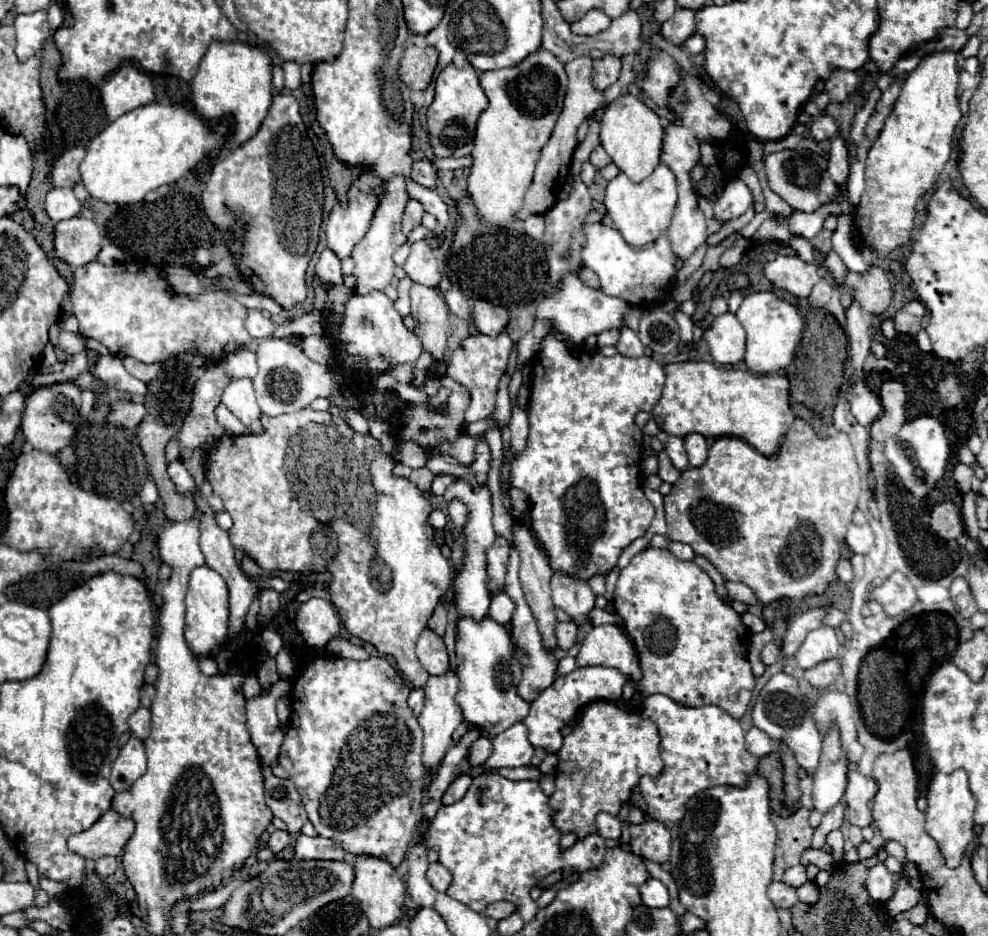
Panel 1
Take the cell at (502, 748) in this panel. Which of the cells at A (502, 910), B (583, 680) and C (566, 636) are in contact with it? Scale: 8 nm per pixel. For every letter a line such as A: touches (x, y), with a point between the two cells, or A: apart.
A: apart
B: touches (527, 734)
C: apart

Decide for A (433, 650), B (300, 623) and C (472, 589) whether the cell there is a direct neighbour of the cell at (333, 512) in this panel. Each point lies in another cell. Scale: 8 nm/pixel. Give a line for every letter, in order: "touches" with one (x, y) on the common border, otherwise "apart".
A: touches (416, 653)
B: touches (336, 611)
C: touches (451, 584)

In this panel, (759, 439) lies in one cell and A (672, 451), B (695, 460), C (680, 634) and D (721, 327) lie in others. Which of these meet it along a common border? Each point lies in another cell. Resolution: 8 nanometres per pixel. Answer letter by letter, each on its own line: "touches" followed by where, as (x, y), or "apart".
A: touches (676, 435)
B: touches (699, 434)
C: apart
D: touches (722, 365)

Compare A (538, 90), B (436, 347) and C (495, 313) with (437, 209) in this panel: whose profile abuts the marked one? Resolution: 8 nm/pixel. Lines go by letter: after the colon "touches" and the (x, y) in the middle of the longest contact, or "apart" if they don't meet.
A: apart
B: apart
C: apart

